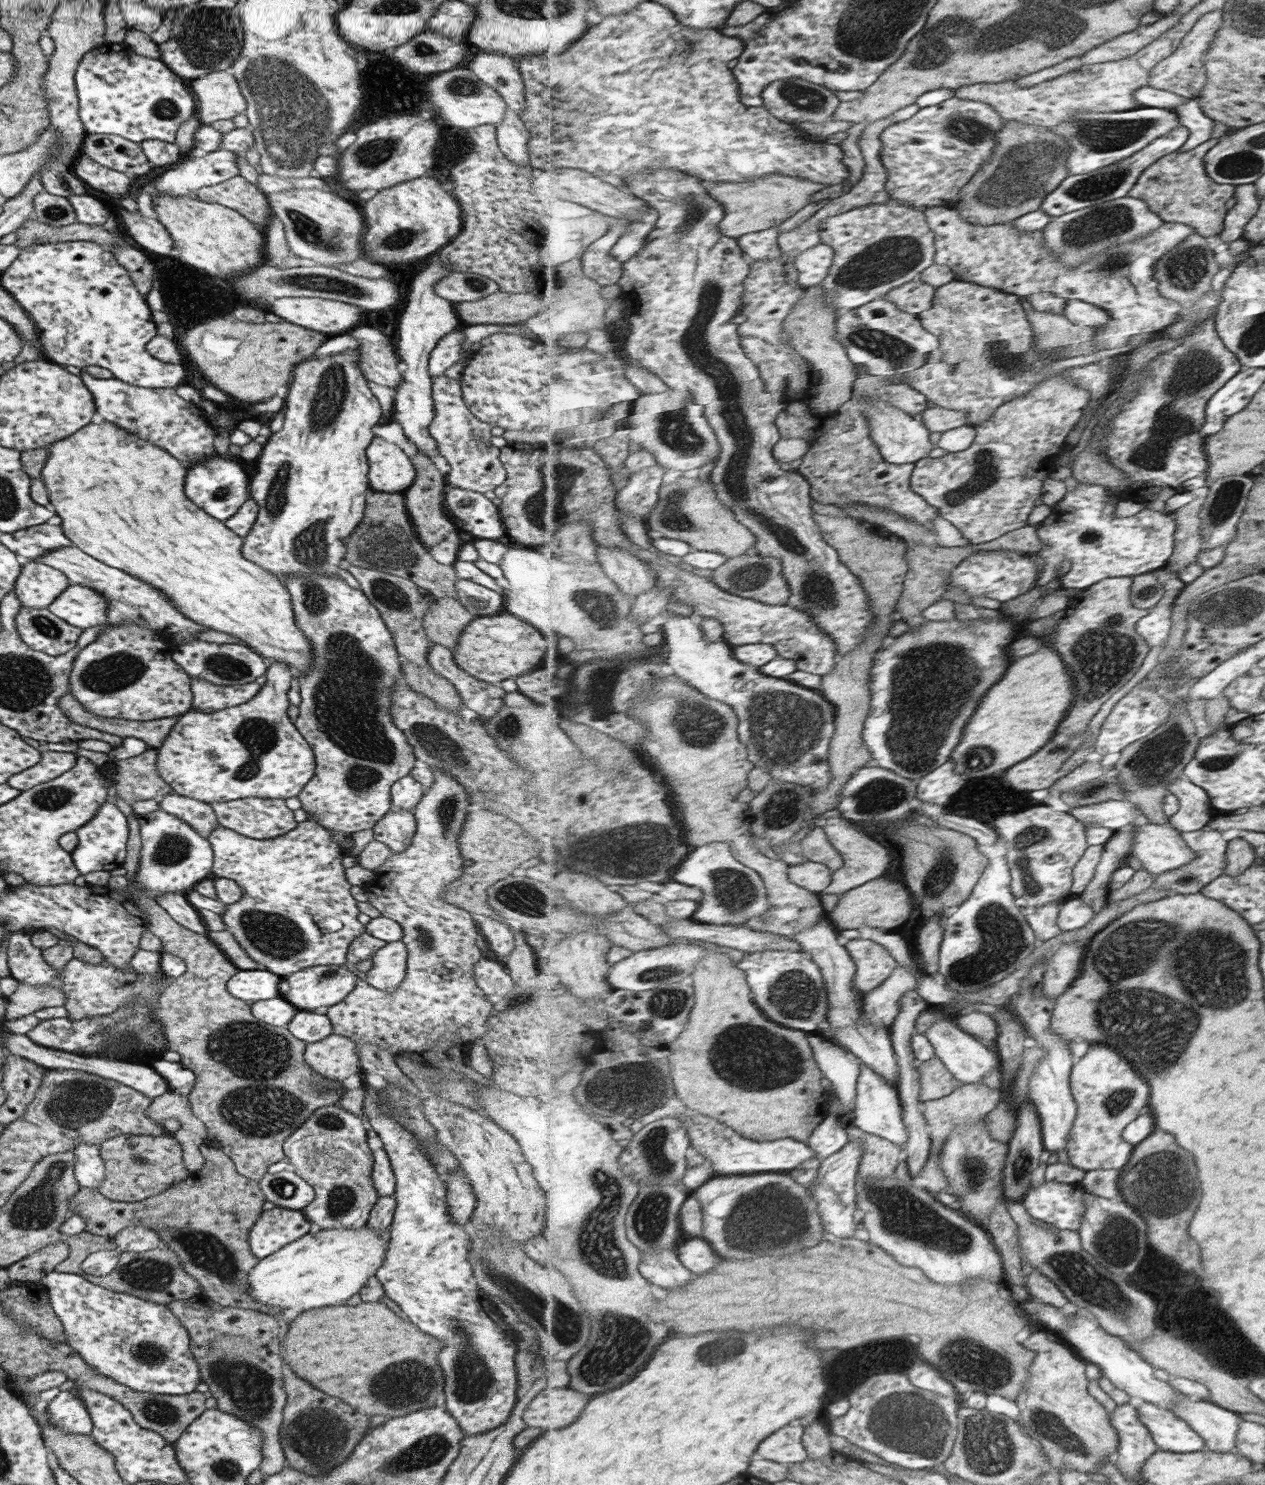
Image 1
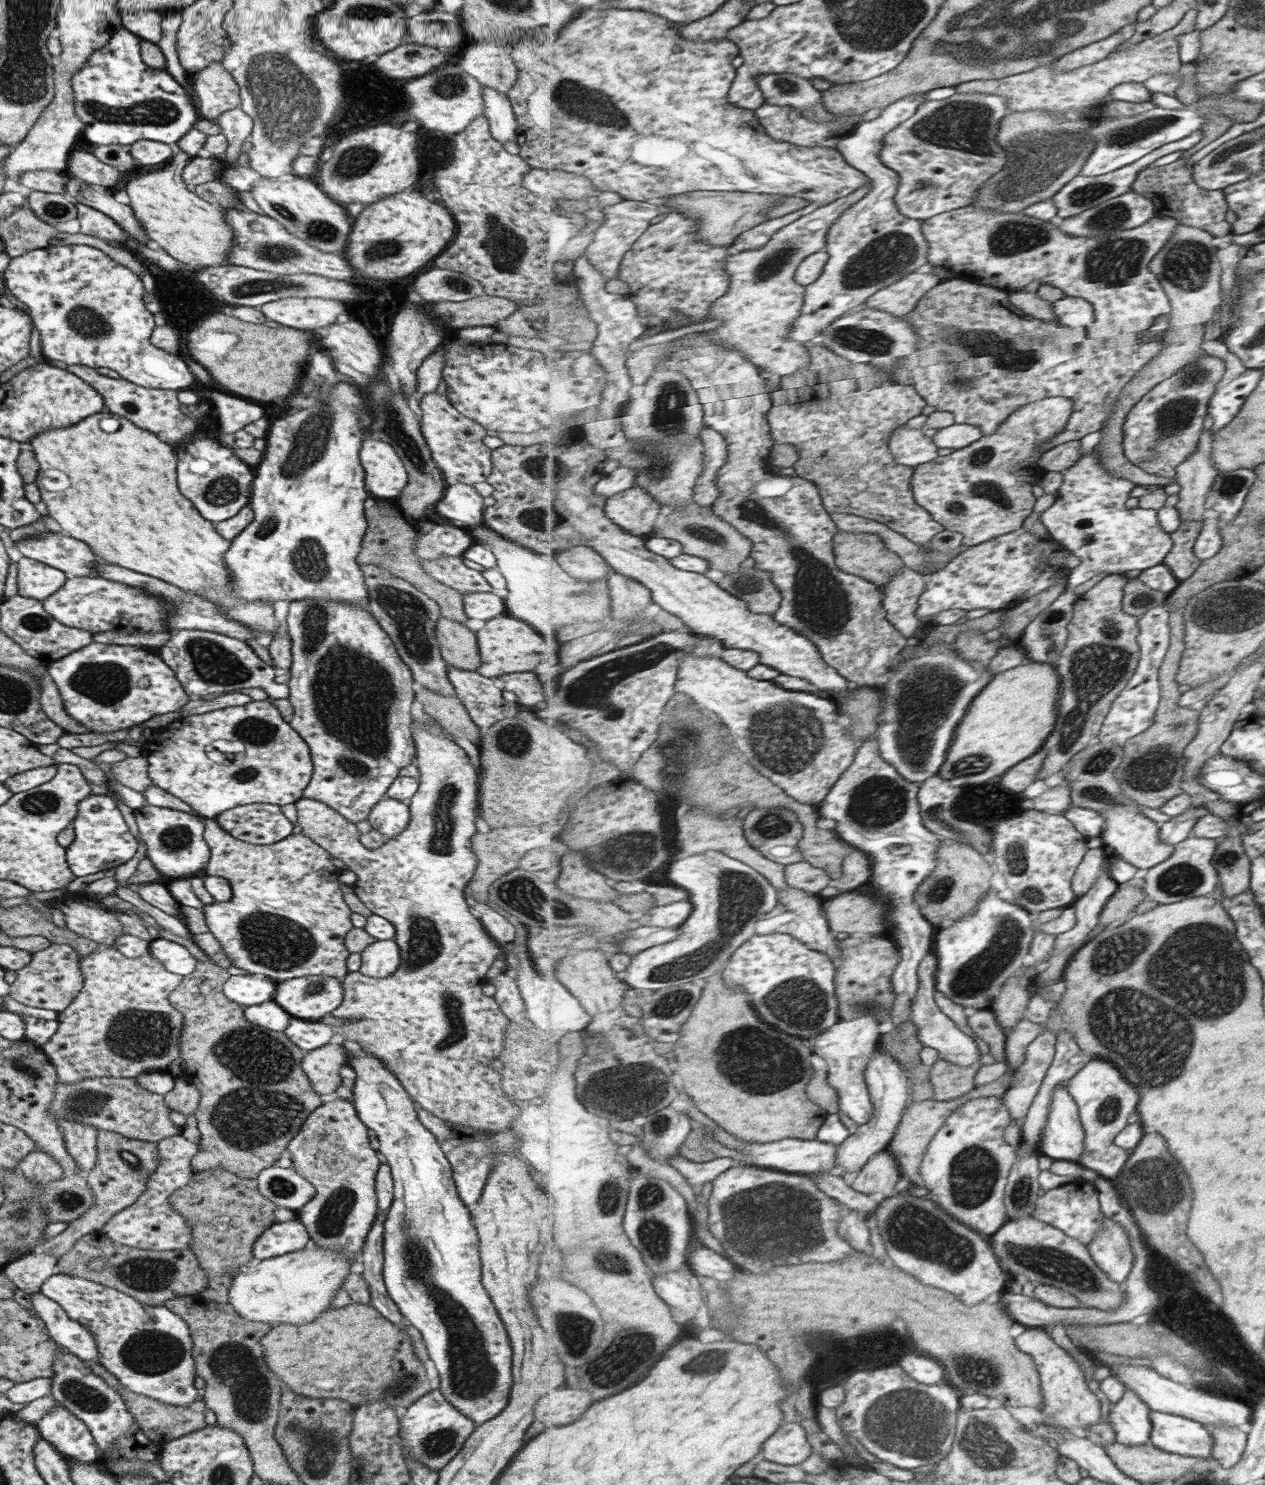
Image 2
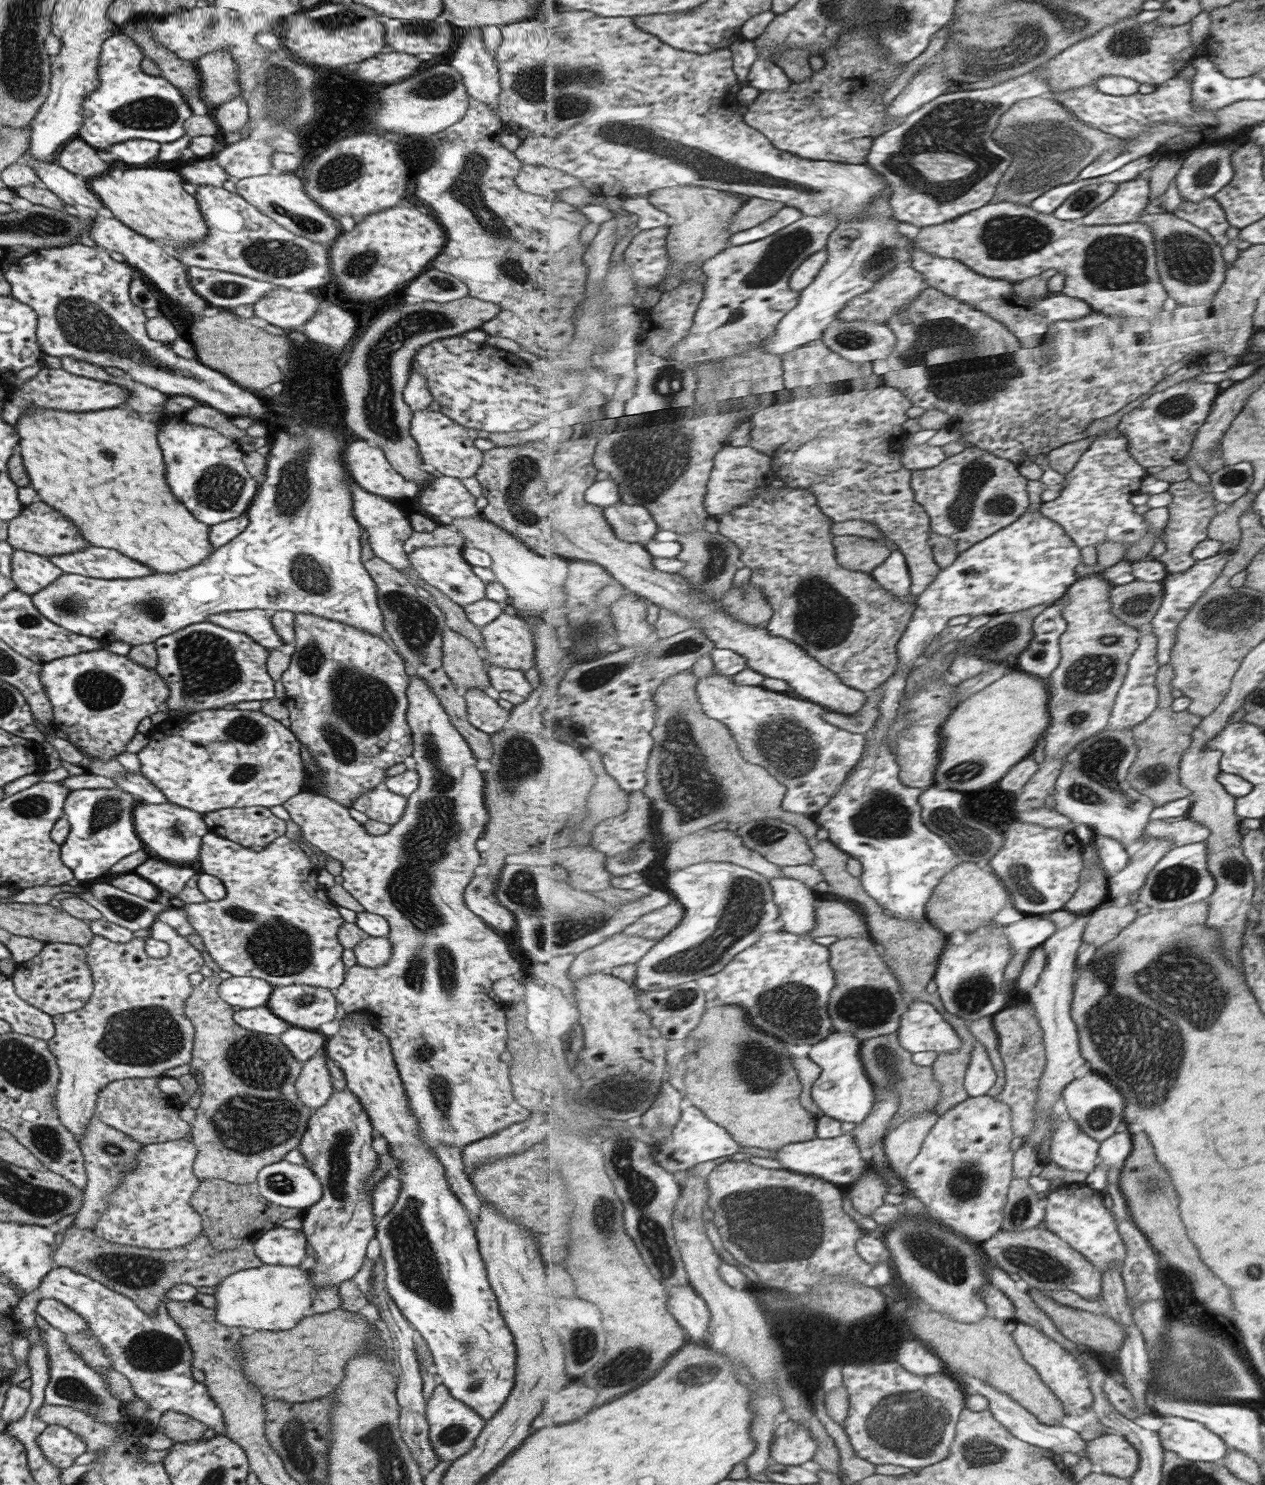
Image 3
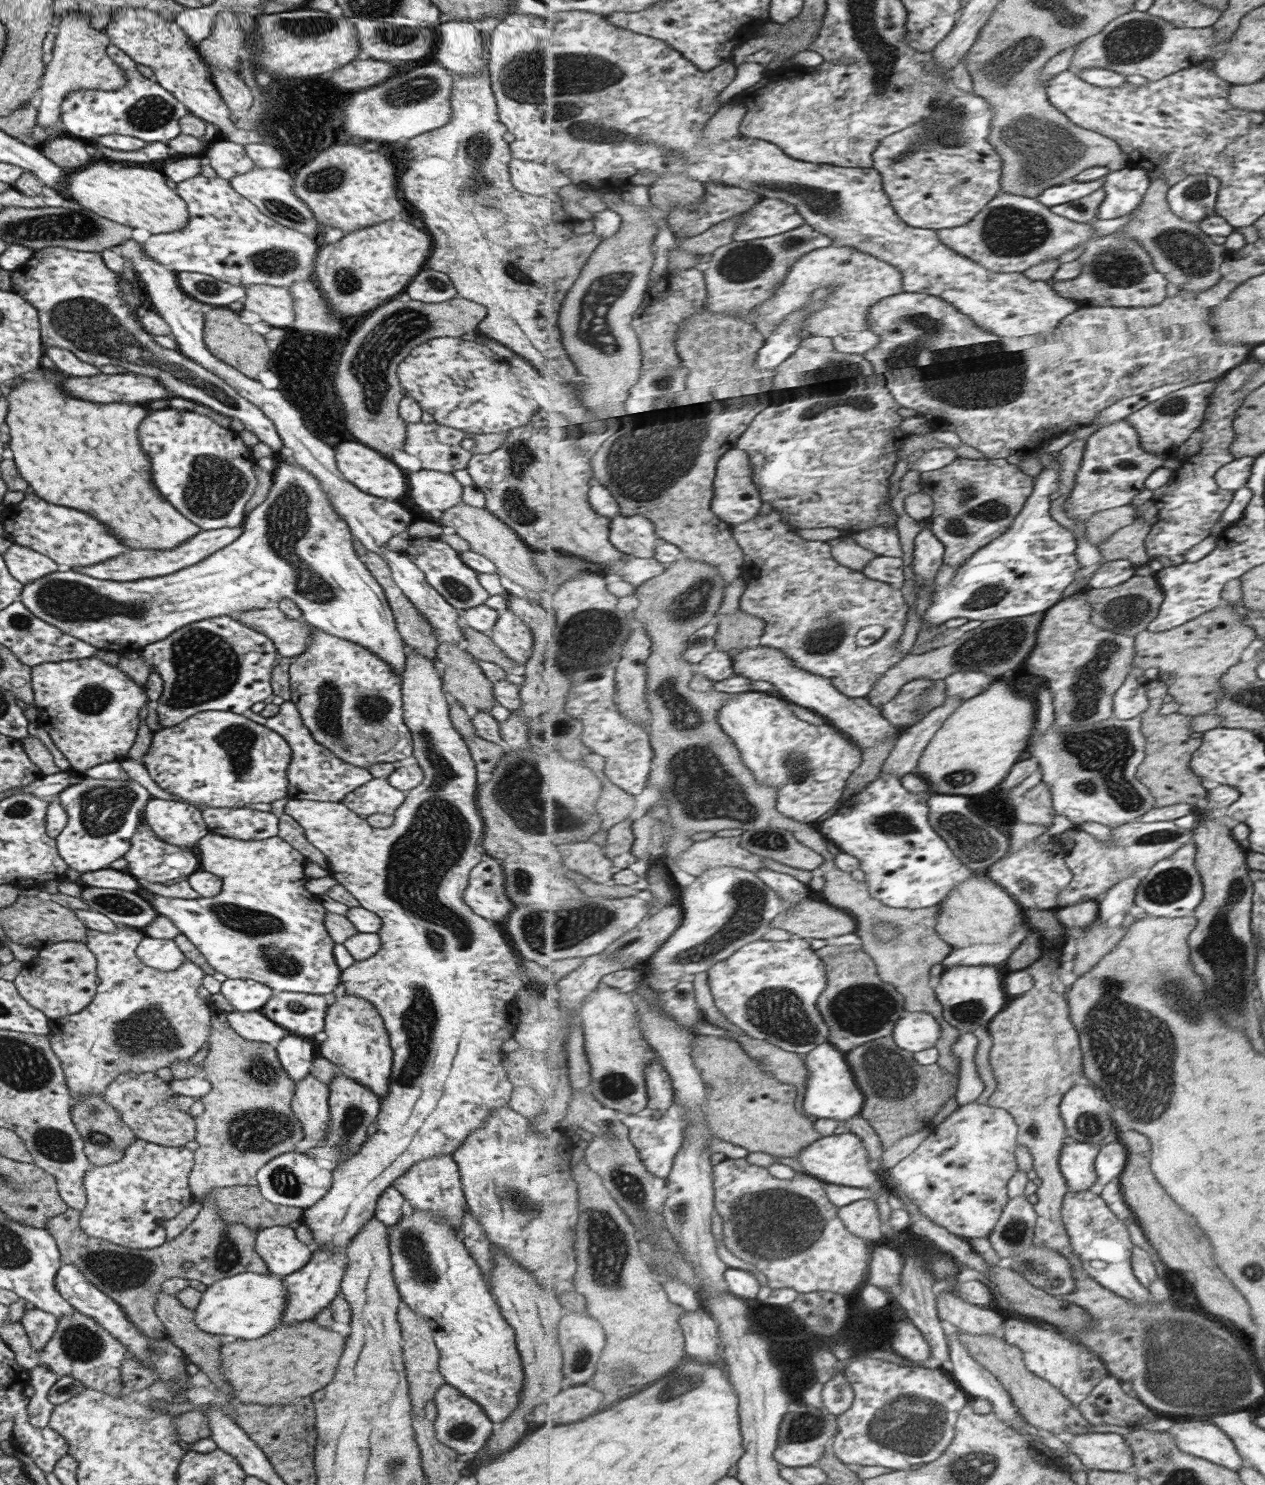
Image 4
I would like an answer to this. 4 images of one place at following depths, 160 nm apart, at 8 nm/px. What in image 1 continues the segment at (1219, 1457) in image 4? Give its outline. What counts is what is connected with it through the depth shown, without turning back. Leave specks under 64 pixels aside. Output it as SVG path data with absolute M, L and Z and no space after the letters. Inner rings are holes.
M1144 1401L1138 1402L1141 1422L1151 1431L1154 1441L1160 1450L1176 1453L1192 1453L1207 1448L1206 1440L1187 1421L1178 1417L1170 1409L1159 1408L1156 1404Z

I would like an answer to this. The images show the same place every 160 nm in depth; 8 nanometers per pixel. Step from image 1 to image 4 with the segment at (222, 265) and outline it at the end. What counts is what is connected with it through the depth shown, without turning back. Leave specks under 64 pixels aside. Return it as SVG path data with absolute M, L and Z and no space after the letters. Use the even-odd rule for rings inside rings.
M96 160L81 169L67 171L61 192L77 201L87 212L94 212L111 222L132 229L143 228L149 234L165 234L183 228L189 216L185 202L167 188L165 180L166 177L158 170L121 168Z

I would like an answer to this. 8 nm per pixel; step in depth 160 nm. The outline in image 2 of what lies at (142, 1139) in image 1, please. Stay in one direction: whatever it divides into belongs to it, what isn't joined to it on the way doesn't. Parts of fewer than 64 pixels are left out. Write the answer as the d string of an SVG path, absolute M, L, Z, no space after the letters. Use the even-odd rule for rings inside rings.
M97 1130L95 1146L96 1166L84 1176L93 1195L92 1207L87 1212L83 1212L77 1220L69 1222L63 1232L48 1238L37 1248L39 1251L44 1250L44 1252L54 1254L57 1259L64 1256L80 1236L93 1231L101 1231L110 1216L133 1204L145 1190L147 1179L152 1176L159 1164L160 1158L155 1143L127 1139L116 1132Z

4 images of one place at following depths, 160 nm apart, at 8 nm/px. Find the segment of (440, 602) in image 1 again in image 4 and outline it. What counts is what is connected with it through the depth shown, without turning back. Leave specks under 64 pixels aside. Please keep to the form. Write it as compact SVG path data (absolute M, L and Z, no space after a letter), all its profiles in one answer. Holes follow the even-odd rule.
M451 643L436 646L440 678L448 696L459 701L465 711L489 711L493 706L492 684L481 674L476 660L467 656L465 648Z

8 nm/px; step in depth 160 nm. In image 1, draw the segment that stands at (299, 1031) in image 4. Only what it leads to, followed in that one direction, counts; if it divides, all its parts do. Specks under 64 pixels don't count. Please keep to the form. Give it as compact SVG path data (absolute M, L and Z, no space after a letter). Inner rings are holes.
M319 965L285 976L289 988L281 998L297 1011L333 1006L353 990L357 977L344 966Z

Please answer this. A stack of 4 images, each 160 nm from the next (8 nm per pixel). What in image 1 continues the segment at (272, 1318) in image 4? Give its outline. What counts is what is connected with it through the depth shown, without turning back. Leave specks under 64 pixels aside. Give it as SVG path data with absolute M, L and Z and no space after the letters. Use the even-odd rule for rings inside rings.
M367 1224L359 1228L314 1229L299 1239L285 1244L265 1258L258 1259L247 1275L249 1294L253 1300L268 1307L299 1308L303 1312L343 1304L350 1296L364 1287L366 1280L383 1262L386 1255L387 1237Z

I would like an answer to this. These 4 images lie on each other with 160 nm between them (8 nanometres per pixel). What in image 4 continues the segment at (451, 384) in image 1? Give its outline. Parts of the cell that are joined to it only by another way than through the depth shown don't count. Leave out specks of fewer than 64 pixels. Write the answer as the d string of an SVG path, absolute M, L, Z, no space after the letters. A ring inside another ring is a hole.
M415 422L405 426L405 443L401 450L421 462L421 468L443 474L461 470L471 456L461 448L465 433L431 422Z

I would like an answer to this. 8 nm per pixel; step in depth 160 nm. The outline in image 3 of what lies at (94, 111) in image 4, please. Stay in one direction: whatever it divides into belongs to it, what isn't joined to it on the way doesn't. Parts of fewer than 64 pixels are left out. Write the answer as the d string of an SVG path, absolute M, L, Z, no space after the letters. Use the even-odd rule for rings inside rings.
M125 34L102 43L98 56L98 85L83 99L82 121L75 137L94 149L141 138L165 144L184 135L184 122L191 115L185 98L161 75L149 76L140 69L144 54Z

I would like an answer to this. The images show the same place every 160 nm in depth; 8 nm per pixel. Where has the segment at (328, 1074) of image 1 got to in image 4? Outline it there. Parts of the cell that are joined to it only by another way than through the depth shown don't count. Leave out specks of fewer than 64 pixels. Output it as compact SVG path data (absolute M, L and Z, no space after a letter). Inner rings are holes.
M307 1073L301 1080L294 1084L294 1091L290 1100L290 1109L301 1123L303 1138L315 1142L325 1142L324 1132L328 1129L328 1084L317 1080L316 1076Z

